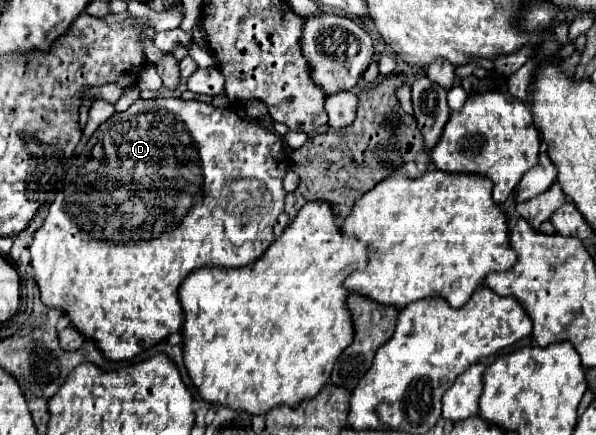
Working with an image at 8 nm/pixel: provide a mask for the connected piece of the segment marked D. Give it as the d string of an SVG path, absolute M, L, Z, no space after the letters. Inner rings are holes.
M171 97L171 99L147 99L147 101L137 99L137 101L135 101L127 111L123 111L123 113L115 113L109 121L105 121L105 123L103 123L95 133L93 133L93 137L87 141L87 145L85 145L83 153L81 153L79 157L75 157L75 159L73 159L73 165L67 169L67 175L65 175L65 181L63 181L63 189L57 193L55 201L49 205L49 213L47 213L47 217L45 217L45 221L43 221L43 225L35 231L35 237L33 237L33 243L31 243L31 247L29 247L29 253L31 253L33 277L35 277L35 283L39 285L43 305L47 305L47 307L55 307L55 309L59 309L63 315L67 315L67 317L71 319L71 325L73 325L73 327L75 327L75 329L77 329L85 339L93 339L93 341L95 341L95 345L97 345L97 349L101 349L101 353L105 353L105 357L107 357L109 361L125 361L125 359L131 359L131 357L139 355L141 351L147 351L149 347L157 345L159 341L163 341L165 337L169 337L171 333L177 333L177 331L181 329L181 325L183 325L183 309L181 309L179 299L177 299L177 289L179 289L181 281L183 281L191 271L201 269L201 267L245 267L245 265L249 265L249 263L257 261L257 257L261 257L261 255L265 253L265 249L273 243L273 223L275 223L275 219L279 217L279 213L281 213L281 211L283 211L283 207L285 207L285 195L287 195L287 193L285 193L285 189L283 189L283 177L285 177L285 173L287 173L287 167L289 167L289 161L287 161L287 155L283 153L283 143L281 143L279 135L265 131L265 129L263 129L255 119L245 117L245 113L243 113L243 109L241 109L241 107L215 109L213 105L207 105L207 103L203 103L203 101L183 101L183 99L177 99L177 97ZM235 179L255 179L255 183L257 183L257 181L259 181L259 183L263 183L263 191L255 191L255 233L227 233L227 231L225 231L225 225L223 225L221 221L217 221L217 219L219 219L219 209L215 209L215 207L217 207L217 205L219 205L219 201L221 201L223 189L225 189L229 183L233 183Z

